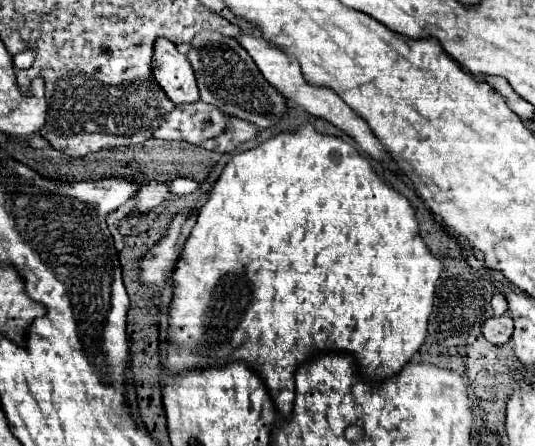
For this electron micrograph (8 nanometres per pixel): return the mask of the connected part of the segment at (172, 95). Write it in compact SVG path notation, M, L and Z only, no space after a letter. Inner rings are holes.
M161 37L153 43L151 71L153 79L175 105L199 101L199 91L195 85L191 63L185 55L175 49L169 39Z

